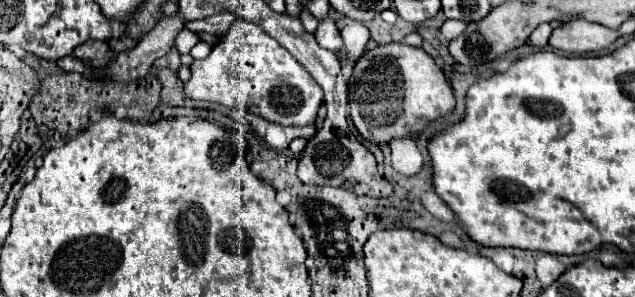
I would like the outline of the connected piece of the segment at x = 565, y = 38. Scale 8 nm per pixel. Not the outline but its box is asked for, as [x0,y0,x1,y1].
[550,21,618,53]

